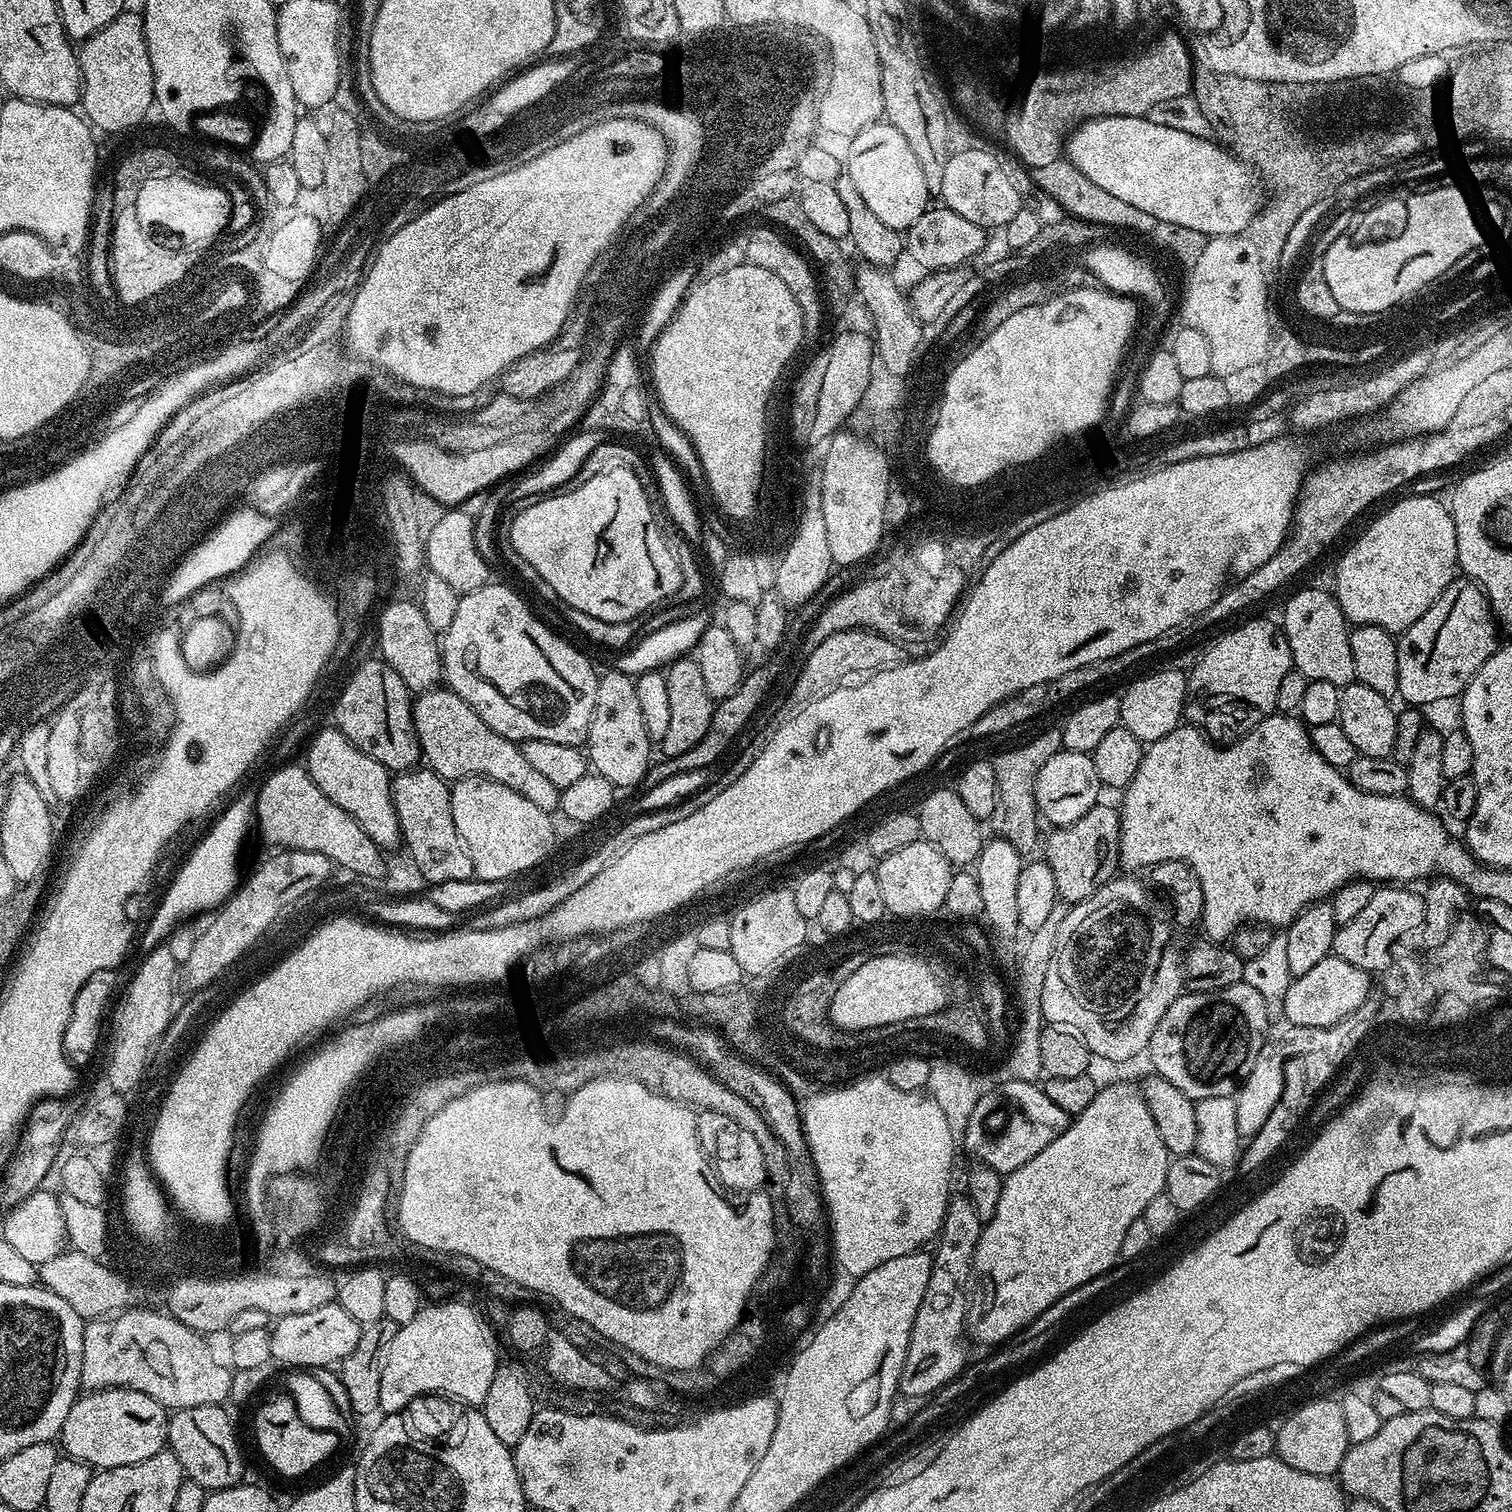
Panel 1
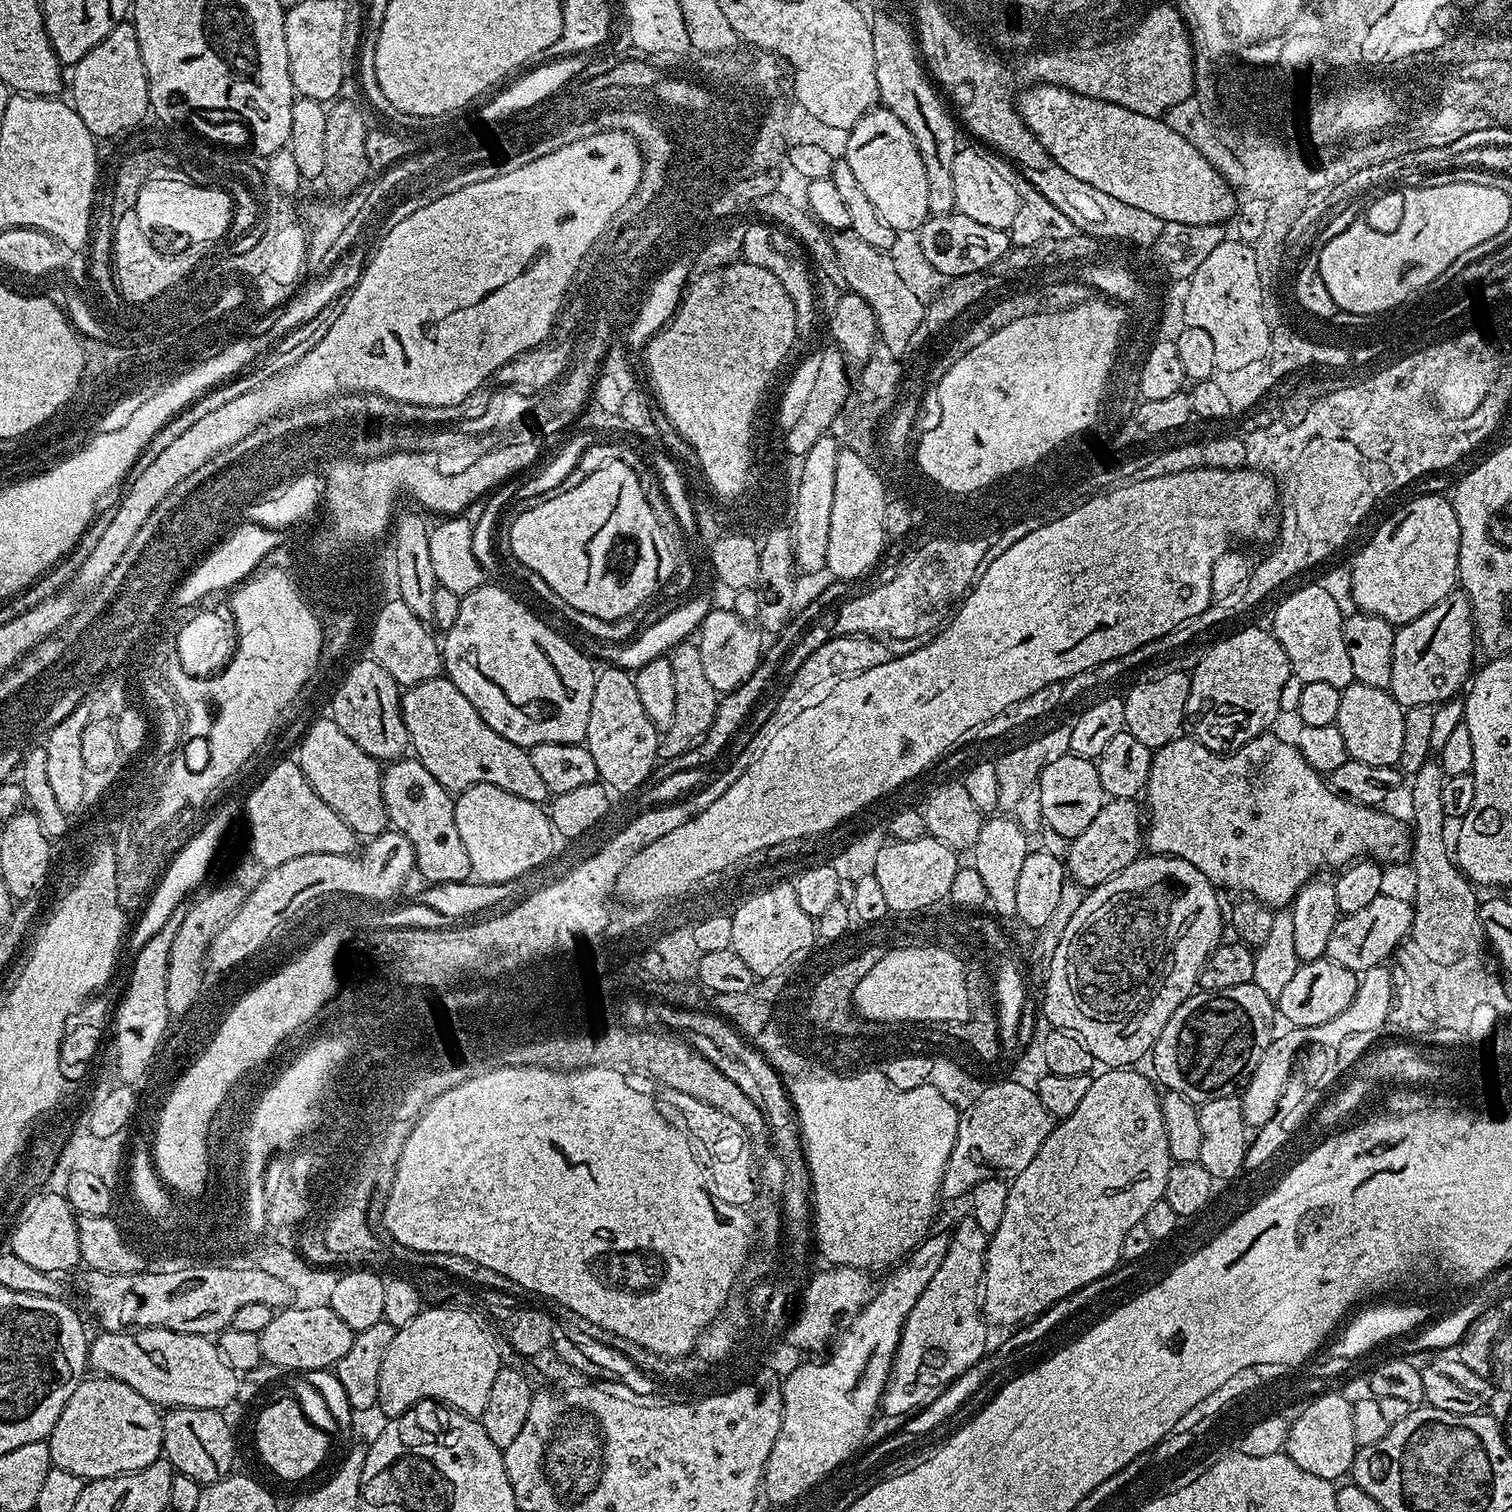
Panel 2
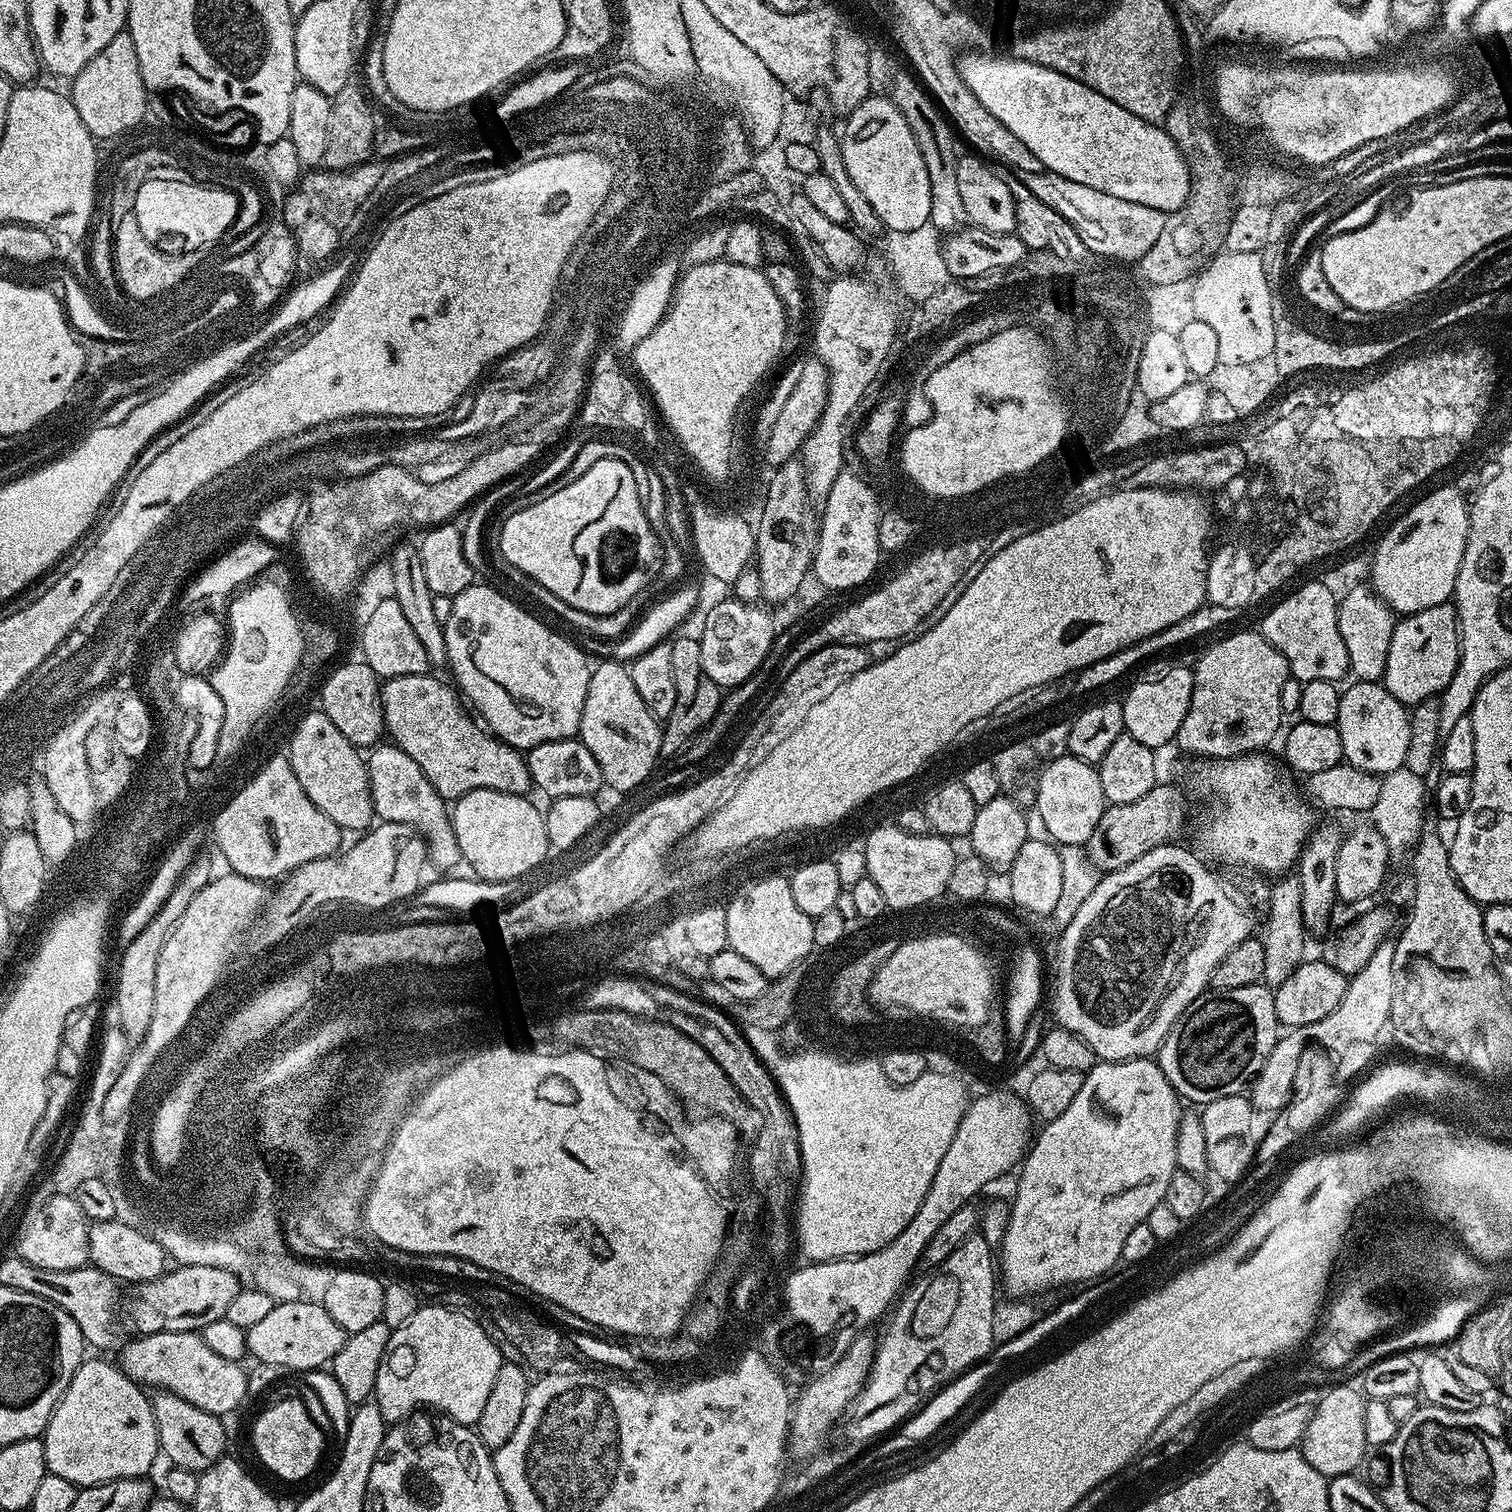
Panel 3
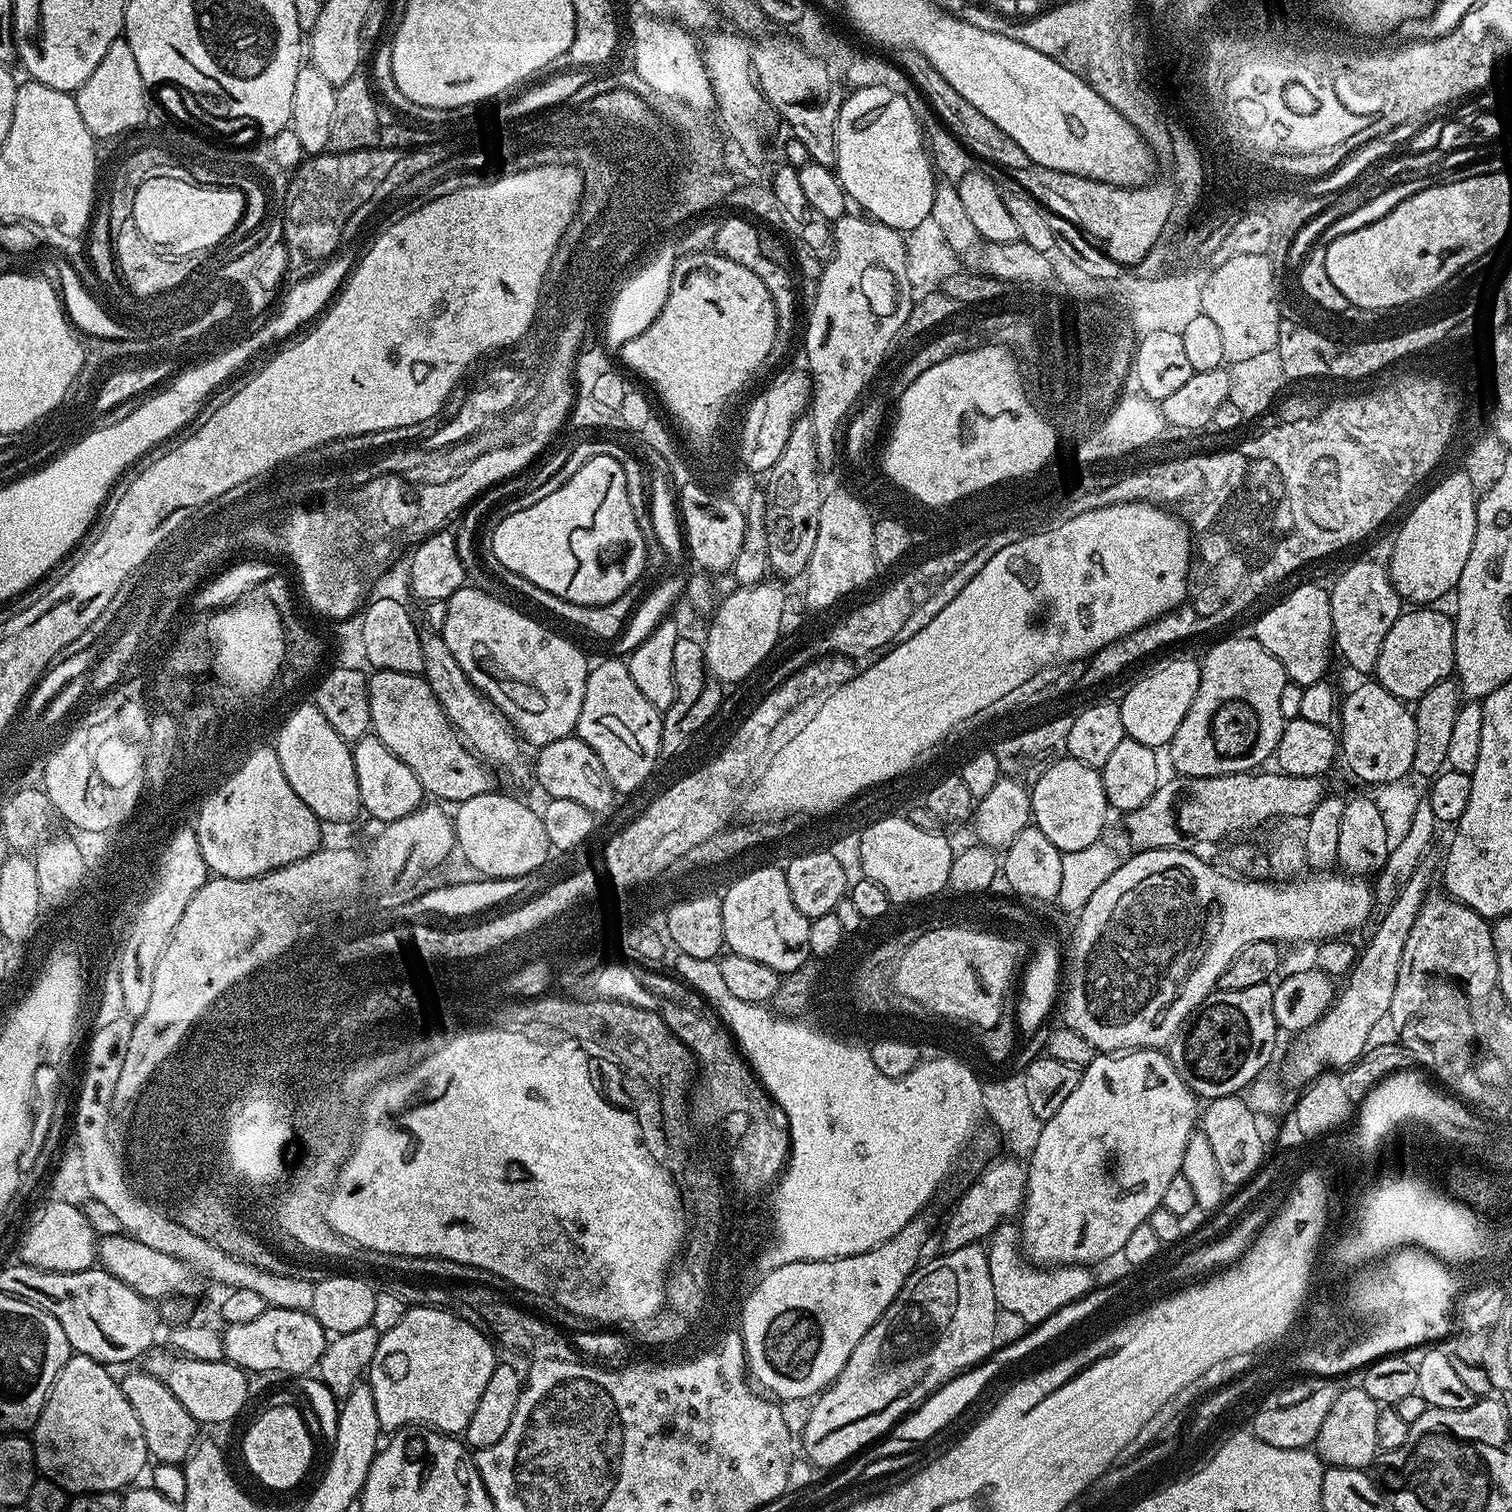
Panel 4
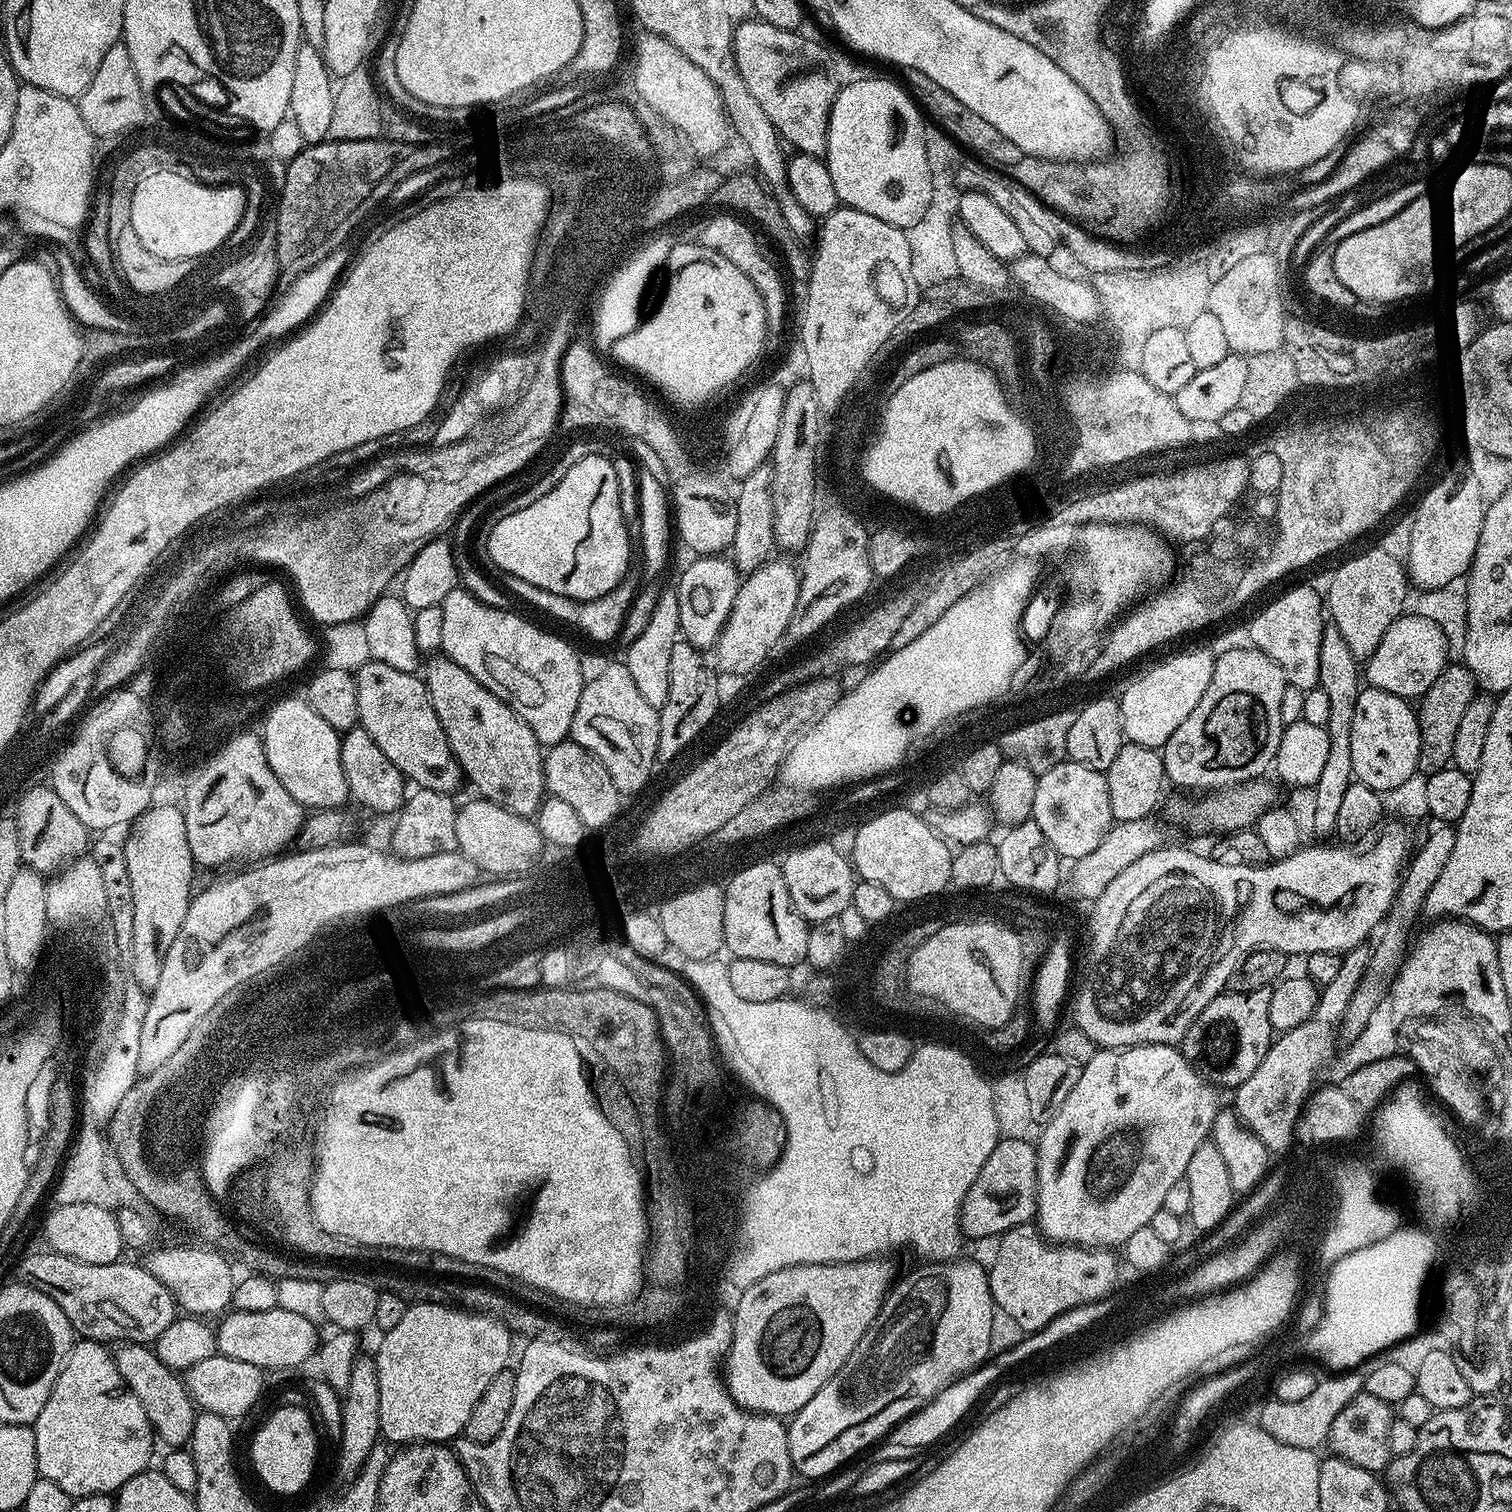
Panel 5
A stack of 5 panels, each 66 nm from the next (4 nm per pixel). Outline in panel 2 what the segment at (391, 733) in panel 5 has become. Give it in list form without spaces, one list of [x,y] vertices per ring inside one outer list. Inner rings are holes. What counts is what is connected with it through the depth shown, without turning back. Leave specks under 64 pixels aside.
[[[438,675],[432,680],[407,689],[400,697],[400,709],[411,755],[420,760],[422,766],[426,766],[426,770],[430,770],[430,774],[434,774],[434,778],[438,778],[438,782],[442,782],[442,786],[449,792],[459,794],[475,784],[489,784],[498,786],[518,798],[526,798],[526,802],[543,805],[549,799],[546,782],[542,782],[534,762],[530,762],[528,749],[510,742],[510,738],[502,738],[498,730],[490,730],[478,710],[474,710],[470,698],[466,698],[466,694],[462,694],[462,690],[458,690],[452,680]]]

